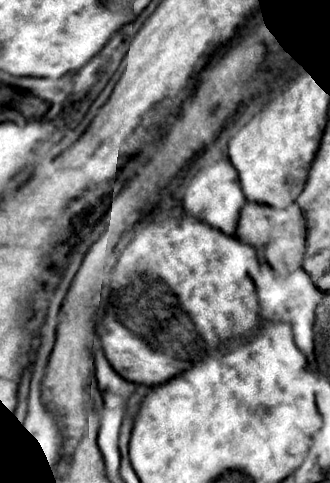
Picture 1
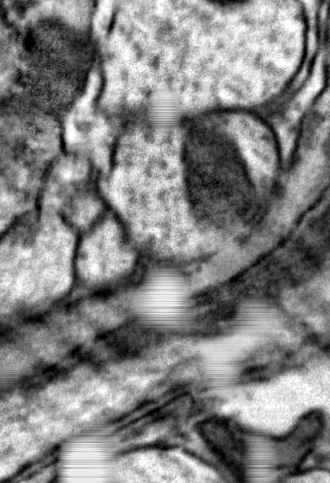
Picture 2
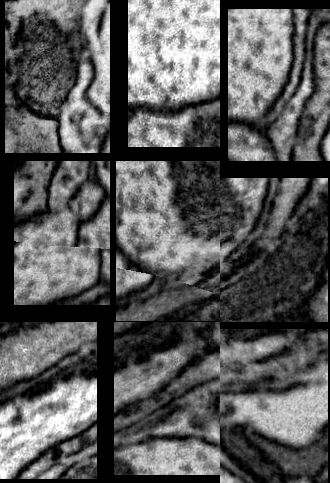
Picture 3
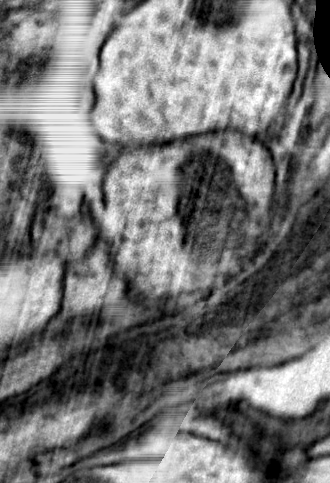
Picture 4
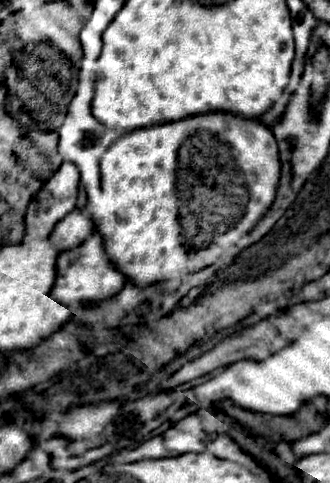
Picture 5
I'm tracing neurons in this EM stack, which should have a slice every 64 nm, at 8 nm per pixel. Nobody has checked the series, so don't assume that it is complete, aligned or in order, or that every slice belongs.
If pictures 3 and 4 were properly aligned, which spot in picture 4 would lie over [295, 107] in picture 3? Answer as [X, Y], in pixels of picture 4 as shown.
[295, 117]

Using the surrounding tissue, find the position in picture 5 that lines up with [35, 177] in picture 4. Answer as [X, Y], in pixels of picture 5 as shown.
[33, 158]

